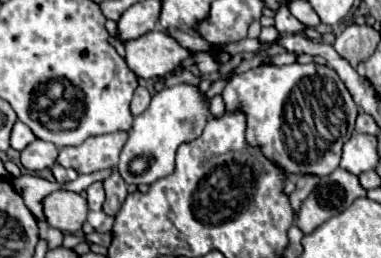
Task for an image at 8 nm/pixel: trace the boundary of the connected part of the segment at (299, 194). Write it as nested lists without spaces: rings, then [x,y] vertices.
[[[298,178],[296,180],[296,190],[290,194],[290,206],[294,210],[294,214],[298,214],[302,202],[308,198],[308,194],[312,192],[312,188],[318,184],[320,178]]]

